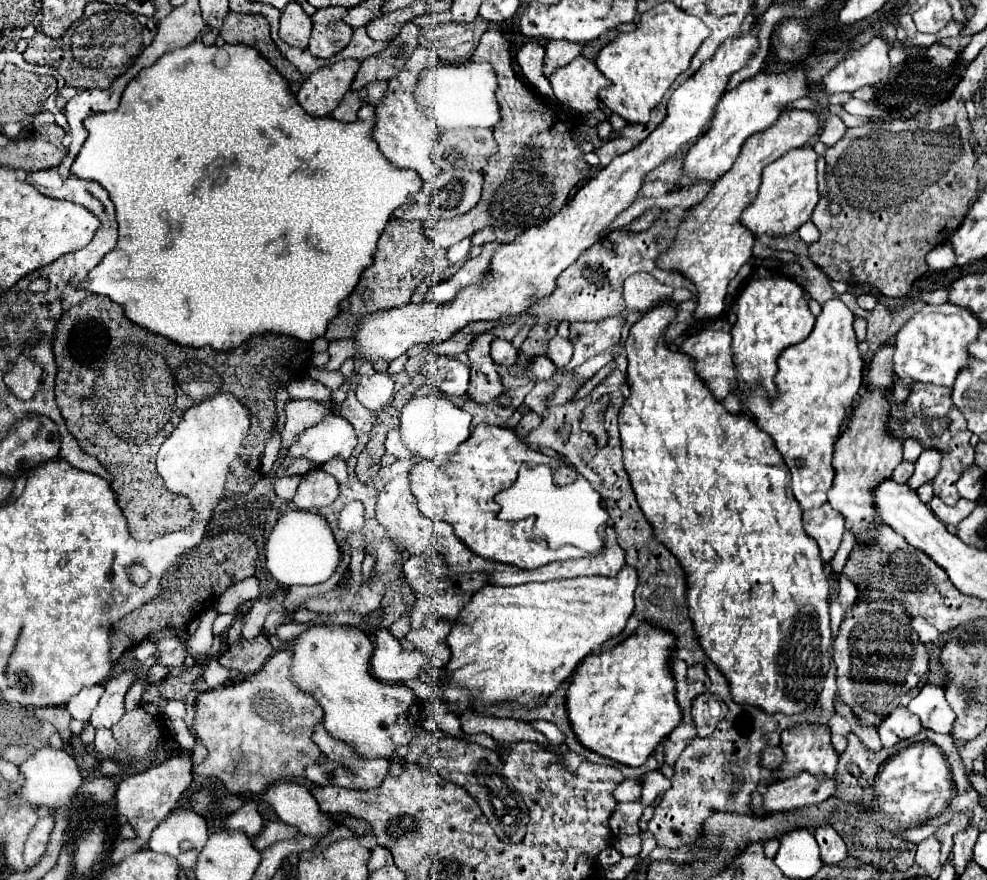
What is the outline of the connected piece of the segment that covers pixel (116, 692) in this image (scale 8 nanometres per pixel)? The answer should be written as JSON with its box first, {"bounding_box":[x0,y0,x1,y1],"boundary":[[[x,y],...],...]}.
{"bounding_box":[90,672,136,728],"boundary":[[[124,672],[106,682],[104,696],[100,698],[98,708],[90,716],[90,724],[94,728],[96,726],[112,728],[124,716],[124,712],[126,712],[124,710],[124,694],[128,692],[128,688],[132,686],[134,680],[136,680],[136,676],[132,672]]]}

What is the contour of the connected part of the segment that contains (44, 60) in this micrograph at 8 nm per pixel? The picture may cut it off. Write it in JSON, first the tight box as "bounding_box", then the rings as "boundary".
{"bounding_box":[24,2,156,88],"boundary":[[[92,2],[86,6],[84,16],[62,36],[48,38],[42,32],[36,32],[28,40],[24,60],[32,64],[54,66],[66,80],[66,86],[74,88],[108,88],[116,76],[124,74],[128,66],[140,56],[140,52],[152,44],[156,36],[156,22],[152,18],[134,14],[124,6],[110,6]]]}

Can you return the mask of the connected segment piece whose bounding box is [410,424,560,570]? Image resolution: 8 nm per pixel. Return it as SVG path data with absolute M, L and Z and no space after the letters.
M478 424L472 436L460 444L448 466L434 468L434 464L426 460L414 464L410 470L412 494L416 496L422 514L450 522L456 536L478 556L532 570L560 560L560 550L550 550L544 538L536 536L532 530L534 520L500 520L497 517L500 506L494 502L498 492L514 483L516 470L520 470L522 462L556 462L556 458L528 446L512 428Z

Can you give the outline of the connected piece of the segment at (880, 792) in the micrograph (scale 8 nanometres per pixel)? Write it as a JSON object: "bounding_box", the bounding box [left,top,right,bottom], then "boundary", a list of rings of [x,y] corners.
{"bounding_box":[874,742,956,828],"boundary":[[[916,742],[888,758],[874,780],[876,806],[888,814],[898,828],[916,828],[940,816],[956,796],[956,784],[942,750],[932,742]]]}

